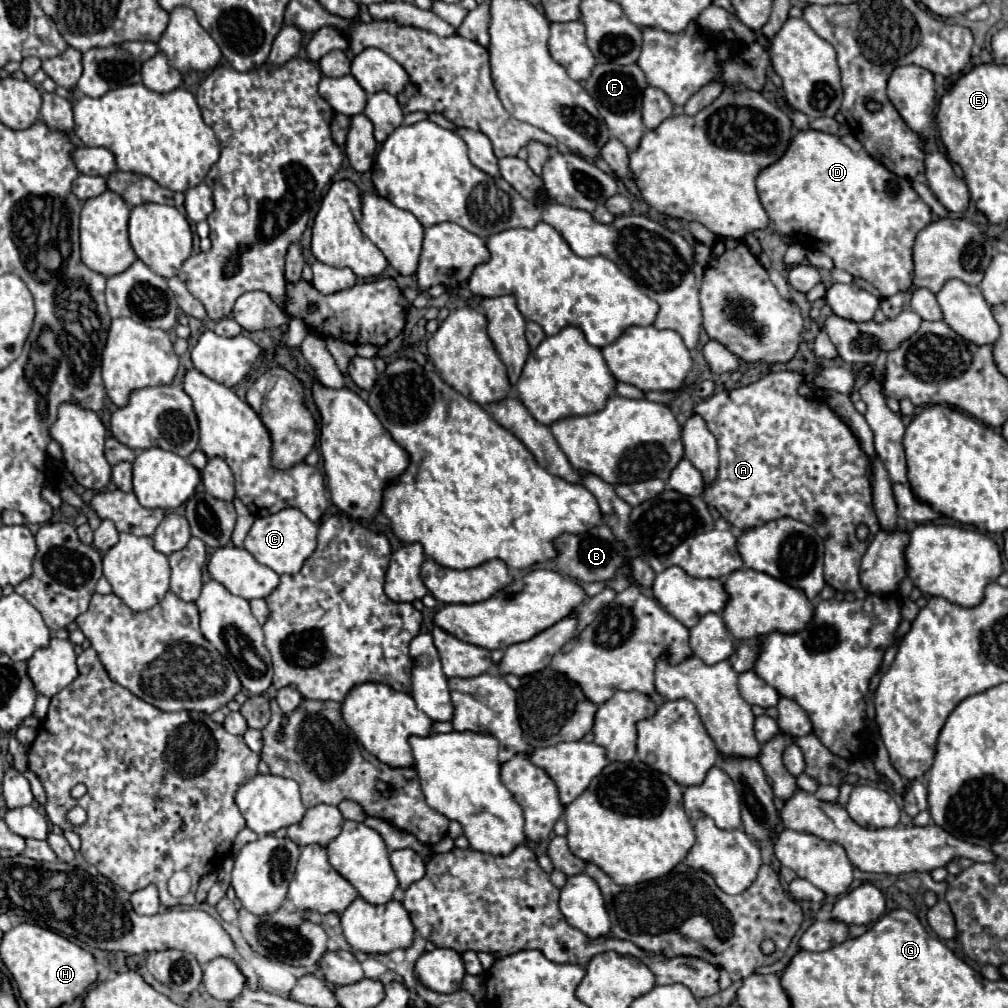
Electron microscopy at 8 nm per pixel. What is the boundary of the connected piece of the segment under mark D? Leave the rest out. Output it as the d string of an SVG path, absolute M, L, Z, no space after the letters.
M817 130L797 132L781 160L767 166L757 178L757 192L775 230L793 238L807 250L827 254L835 268L859 276L873 284L881 298L913 288L913 240L917 232L931 224L931 208L913 190L909 178L889 172L863 148L851 148L843 138Z

